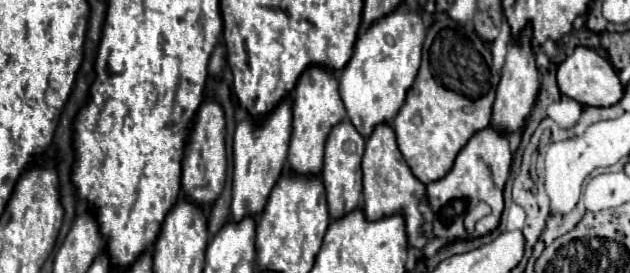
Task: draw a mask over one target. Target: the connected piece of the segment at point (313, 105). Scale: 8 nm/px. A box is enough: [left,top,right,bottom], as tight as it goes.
[288,66,346,174]

